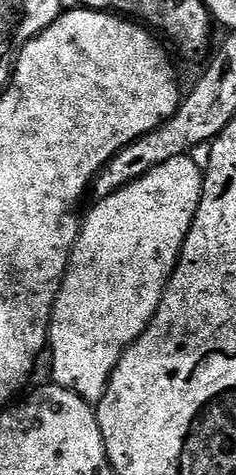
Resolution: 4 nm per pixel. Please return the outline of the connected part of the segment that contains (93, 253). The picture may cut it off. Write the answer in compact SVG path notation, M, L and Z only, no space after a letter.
M189 155L167 159L167 163L155 167L137 181L132 181L131 184L123 186L119 191L119 195L114 196L108 202L108 205L110 204L109 213L93 213L90 217L87 217L87 227L82 228L73 248L73 254L69 256L69 269L65 272L65 278L61 281L61 289L57 292L57 298L53 304L53 314L49 320L47 358L49 357L49 365L53 368L52 384L63 387L67 391L75 391L75 395L79 395L84 401L90 403L101 401L106 387L109 386L109 377L115 371L119 359L125 354L127 347L131 347L131 343L135 343L135 339L139 339L139 335L143 335L143 331L147 331L151 319L157 314L157 308L165 294L169 277L177 265L177 260L181 257L181 248L191 231L191 223L199 211L199 203L203 195L203 183L205 179L202 166L197 166L192 161L193 159Z

